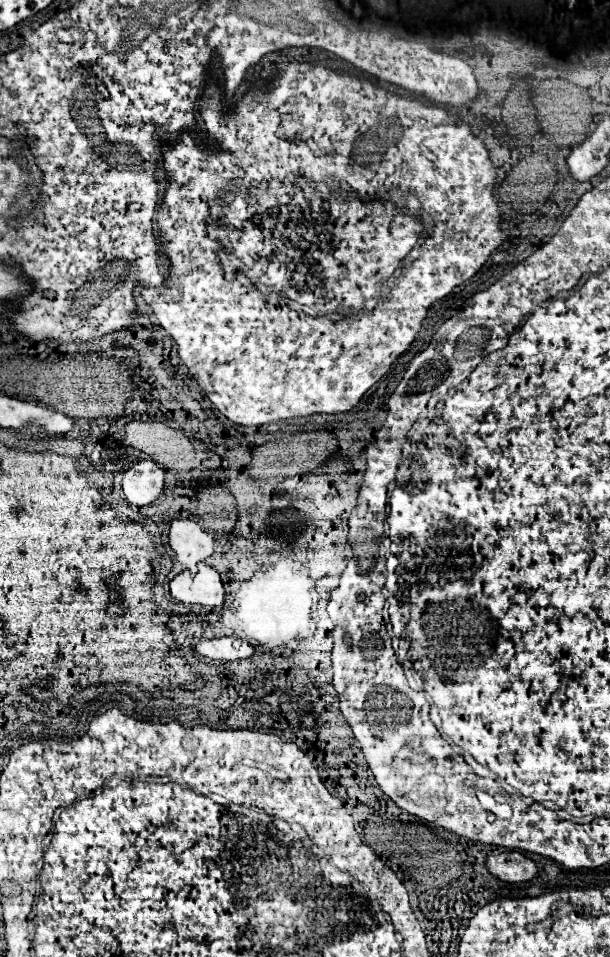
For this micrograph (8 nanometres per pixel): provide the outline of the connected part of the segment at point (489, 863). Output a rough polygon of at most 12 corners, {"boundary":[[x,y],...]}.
{"boundary":[[492,852],[486,868],[516,884],[538,874],[522,852]]}

